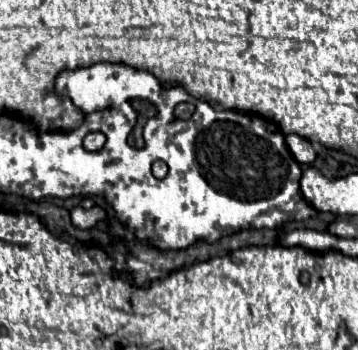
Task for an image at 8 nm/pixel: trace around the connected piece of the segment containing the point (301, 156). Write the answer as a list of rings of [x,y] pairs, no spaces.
[[[288,135],[286,143],[288,143],[288,147],[294,153],[294,159],[298,163],[304,163],[304,165],[312,165],[314,163],[316,153],[314,153],[312,145],[306,139],[302,139],[300,135]]]

